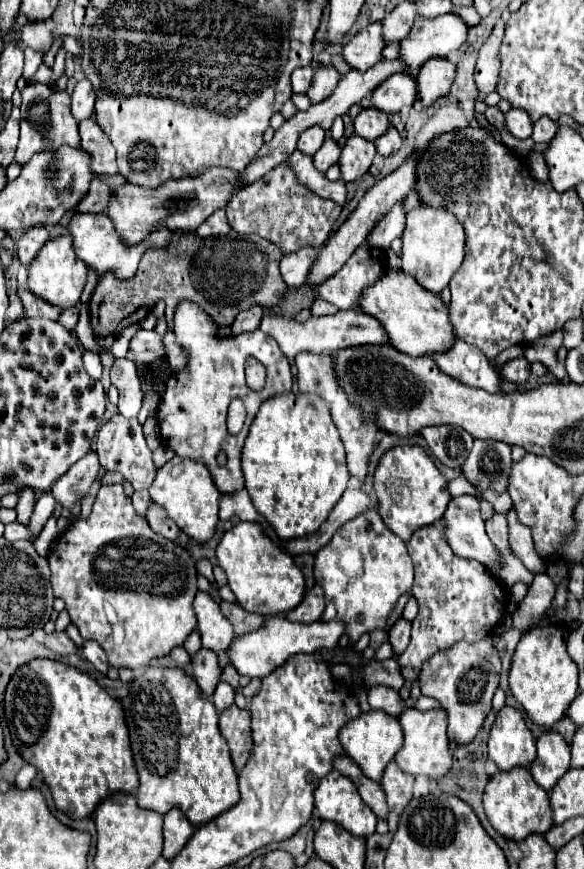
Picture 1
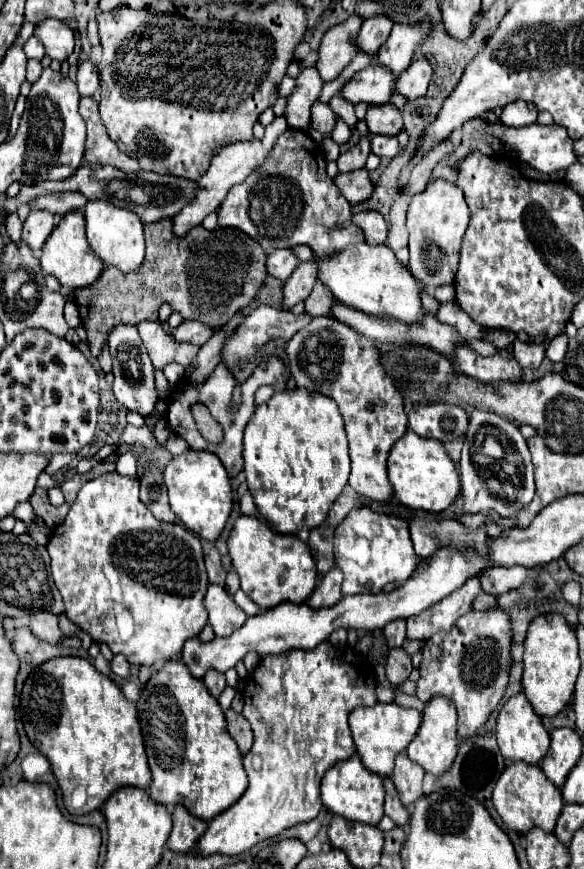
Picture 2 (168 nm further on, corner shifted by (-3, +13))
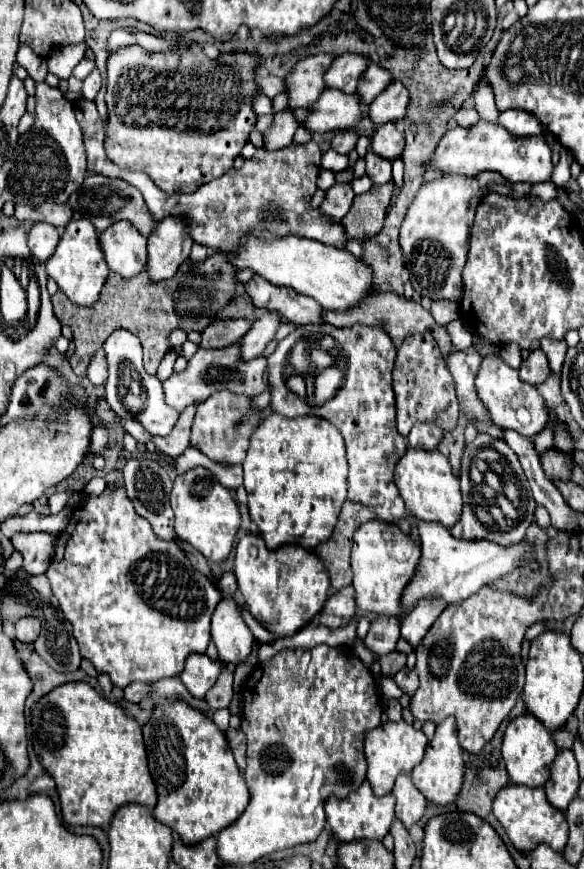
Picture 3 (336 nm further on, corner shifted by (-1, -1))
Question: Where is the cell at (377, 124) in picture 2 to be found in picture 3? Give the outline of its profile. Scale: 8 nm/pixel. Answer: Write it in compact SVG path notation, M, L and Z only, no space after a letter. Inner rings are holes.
M386 122L382 126L378 126L376 134L372 136L372 150L386 158L386 160L396 160L402 156L404 150L404 134L396 130L394 122Z

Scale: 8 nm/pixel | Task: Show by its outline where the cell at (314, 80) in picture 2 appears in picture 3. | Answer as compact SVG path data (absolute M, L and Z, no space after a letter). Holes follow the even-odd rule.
M286 108L282 110L282 114L278 112L274 116L272 126L262 134L264 136L264 150L278 150L284 146L292 144L292 136L298 128L298 120L292 116L292 110Z

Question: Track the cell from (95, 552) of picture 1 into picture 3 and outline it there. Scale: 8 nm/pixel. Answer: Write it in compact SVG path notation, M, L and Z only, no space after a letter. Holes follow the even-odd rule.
M124 488L114 490L114 492L106 490L100 496L86 500L82 506L78 506L72 512L68 528L56 540L56 552L54 552L54 558L48 566L46 576L50 580L50 588L52 588L54 596L58 598L66 620L72 624L72 634L80 644L82 658L90 660L100 674L108 674L112 684L118 688L126 688L128 684L132 684L136 680L156 682L156 680L162 680L166 676L178 676L184 670L184 662L190 654L204 654L208 648L208 642L210 642L210 618L212 618L212 612L216 608L216 602L220 602L220 598L222 598L218 594L218 590L214 588L214 584L204 574L200 574L198 570L192 568L186 554L180 550L180 546L174 540L162 540L152 532L152 526L148 522L144 522L144 518L140 518L136 514L132 502L128 502Z

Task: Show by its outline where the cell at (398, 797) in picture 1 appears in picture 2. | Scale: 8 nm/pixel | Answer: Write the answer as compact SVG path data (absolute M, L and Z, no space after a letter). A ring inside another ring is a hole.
M402 752L396 756L396 766L392 772L394 786L398 790L398 796L404 806L412 808L414 800L418 800L422 792L422 778L424 778L424 768L408 760L408 756Z

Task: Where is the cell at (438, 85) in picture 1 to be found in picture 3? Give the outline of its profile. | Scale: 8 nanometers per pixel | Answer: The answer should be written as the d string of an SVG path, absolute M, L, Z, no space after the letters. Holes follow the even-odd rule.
M390 82L380 96L374 98L374 102L368 106L368 116L374 124L386 124L386 122L396 122L404 118L406 108L408 108L410 96L408 90L404 88L402 82Z

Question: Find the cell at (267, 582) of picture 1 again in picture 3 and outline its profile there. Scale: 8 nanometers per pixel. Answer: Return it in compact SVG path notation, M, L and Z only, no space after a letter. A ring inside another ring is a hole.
M246 534L236 546L236 568L238 590L242 592L250 614L276 638L294 636L302 630L328 600L330 578L320 558L300 546L282 546L278 550L266 548L262 536Z

